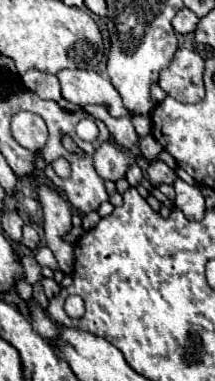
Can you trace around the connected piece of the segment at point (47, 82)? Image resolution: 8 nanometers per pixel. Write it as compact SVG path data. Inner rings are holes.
M29 69L23 77L21 77L23 85L27 89L31 89L33 93L37 93L41 99L53 99L59 101L61 99L61 87L59 87L59 79L51 73L43 73L37 69Z

